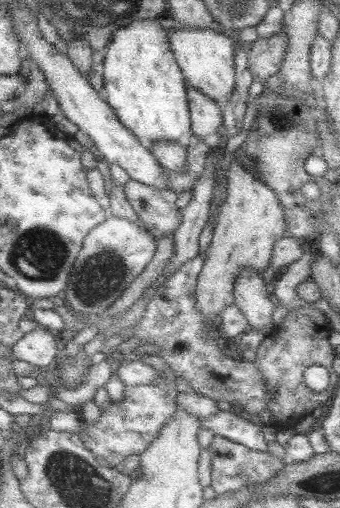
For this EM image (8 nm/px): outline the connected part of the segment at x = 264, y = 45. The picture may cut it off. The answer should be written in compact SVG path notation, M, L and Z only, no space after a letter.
M288 34L272 38L258 38L250 44L250 70L256 78L280 74L282 62L288 52Z

